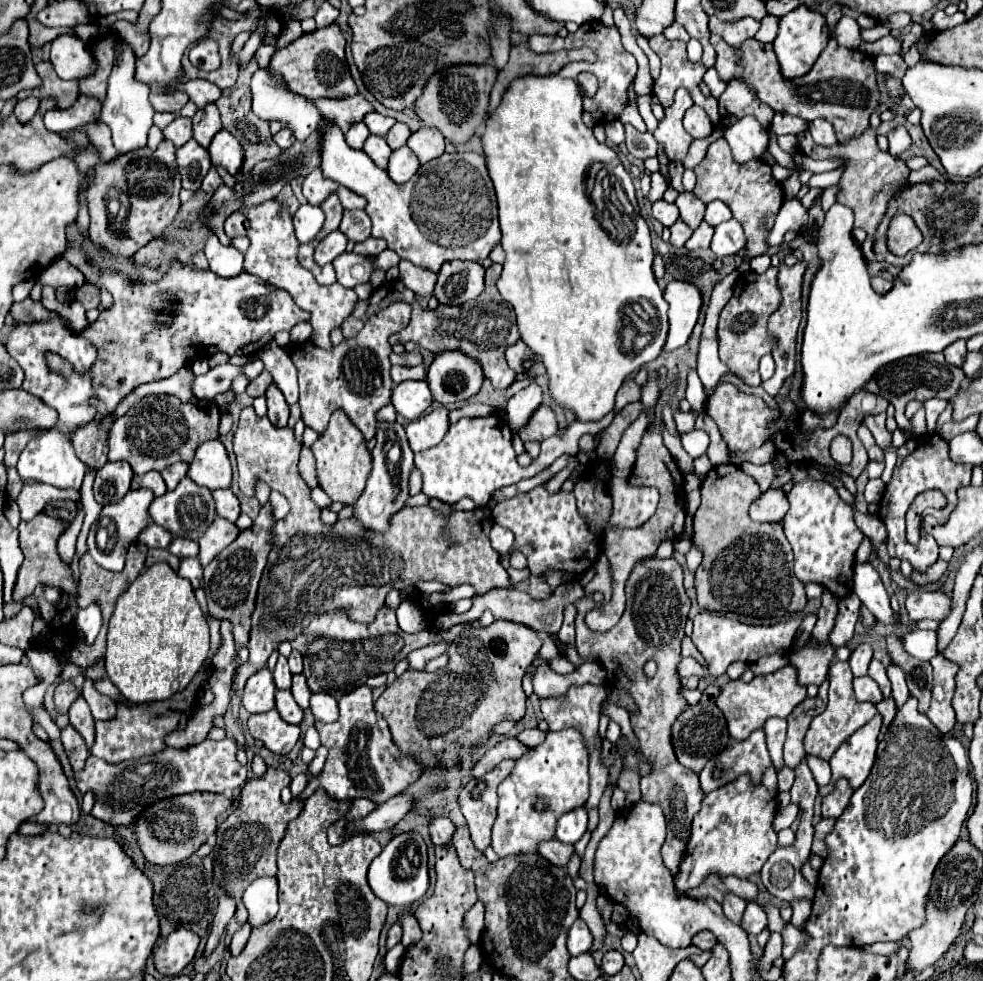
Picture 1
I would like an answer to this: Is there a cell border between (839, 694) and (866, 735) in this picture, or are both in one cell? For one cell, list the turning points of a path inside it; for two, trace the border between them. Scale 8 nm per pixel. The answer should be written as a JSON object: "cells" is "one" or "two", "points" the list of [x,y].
{"cells":"two","points":[[829,762],[831,756],[839,749],[839,746],[846,742],[849,736],[852,736],[861,726],[872,720],[873,716],[877,713]]}

